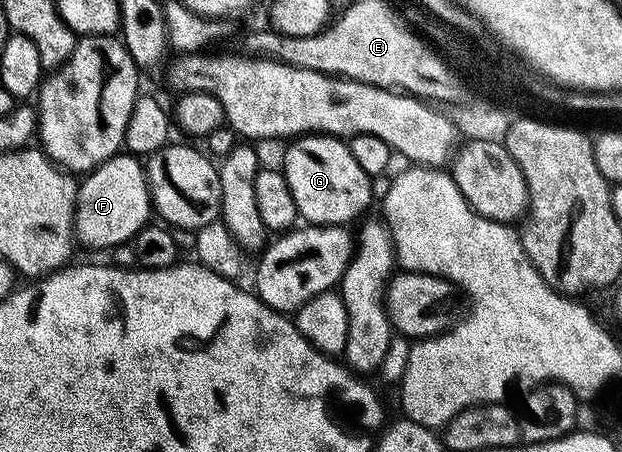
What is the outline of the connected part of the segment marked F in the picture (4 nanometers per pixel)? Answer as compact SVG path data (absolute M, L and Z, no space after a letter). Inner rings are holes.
M119 152L89 171L78 187L74 232L79 243L105 251L129 243L152 218L150 189L143 163L129 152ZM151 214L151 218L150 218Z

